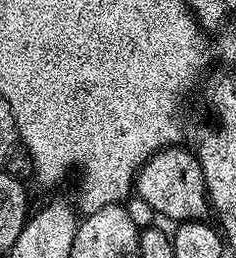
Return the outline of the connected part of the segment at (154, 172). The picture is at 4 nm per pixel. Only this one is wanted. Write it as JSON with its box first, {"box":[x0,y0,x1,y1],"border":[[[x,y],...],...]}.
{"box":[136,146,211,220],"border":[[[186,146],[162,148],[138,171],[136,196],[143,200],[154,212],[159,212],[166,220],[203,220],[211,215],[210,201],[206,198],[204,170],[197,155]]]}

